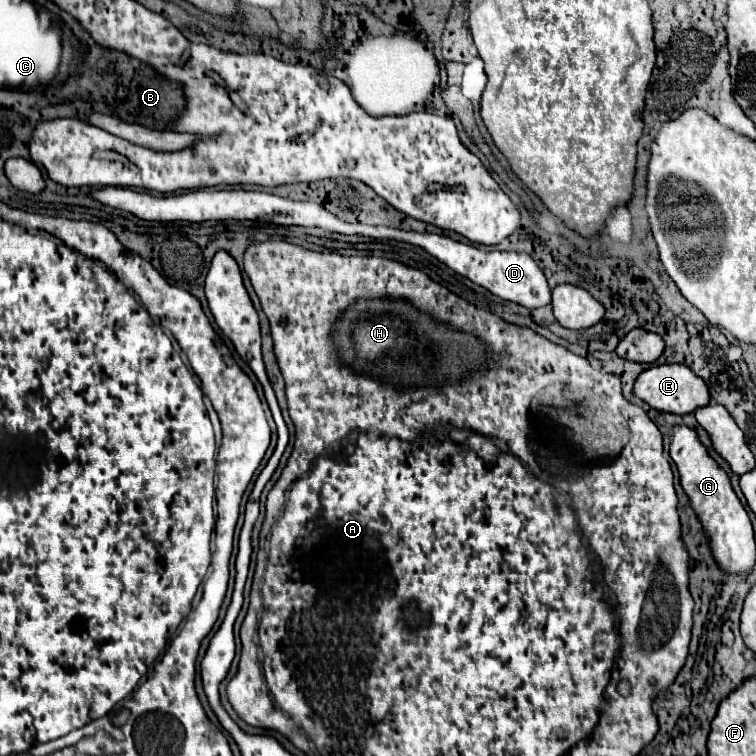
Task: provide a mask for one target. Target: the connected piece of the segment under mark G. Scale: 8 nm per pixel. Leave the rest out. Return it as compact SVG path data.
M675 425L673 427L673 439L669 447L669 455L677 465L677 471L681 475L681 487L687 493L693 511L697 513L711 549L713 557L725 565L725 569L733 569L733 573L749 571L755 565L755 539L753 539L753 527L749 521L749 515L745 507L741 505L739 497L731 487L729 475L717 465L717 461L709 455L705 445L699 441L697 431L693 431L687 425Z

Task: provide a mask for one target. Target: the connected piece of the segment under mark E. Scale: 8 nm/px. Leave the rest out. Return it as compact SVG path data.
M665 363L665 365L653 365L649 369L645 369L633 387L633 393L643 399L645 403L649 403L653 409L657 411L669 411L669 413L691 413L697 407L705 407L709 405L711 397L709 397L709 389L705 385L705 381L689 367L683 363Z

